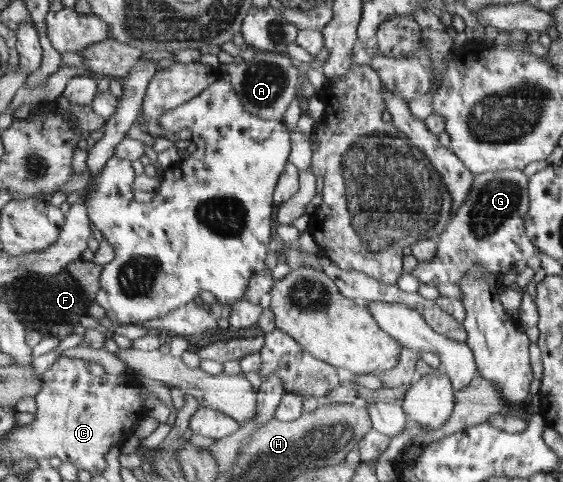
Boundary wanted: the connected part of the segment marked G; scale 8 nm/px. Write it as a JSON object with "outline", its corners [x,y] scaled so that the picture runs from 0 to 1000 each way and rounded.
{"outline":[[[890,353],[885,357],[861,357],[847,361],[837,398],[822,427],[805,446],[796,463],[785,494],[778,504],[778,525],[773,537],[758,546],[742,546],[730,562],[744,587],[762,591],[787,591],[787,587],[815,589],[815,583],[844,554],[854,550],[876,568],[892,571],[909,564],[911,546],[938,541],[956,529],[957,517],[936,488],[934,450],[941,432],[941,367],[927,353]]]}

